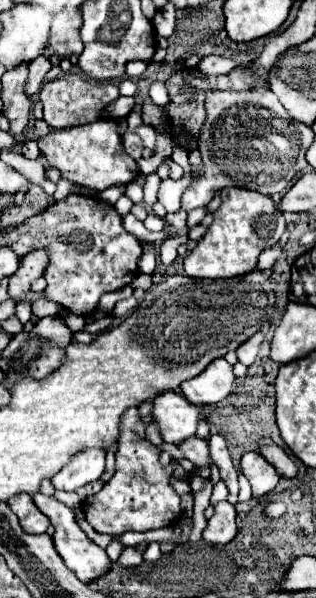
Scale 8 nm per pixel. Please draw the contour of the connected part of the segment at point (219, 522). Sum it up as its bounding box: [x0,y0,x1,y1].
[202,502,236,546]

